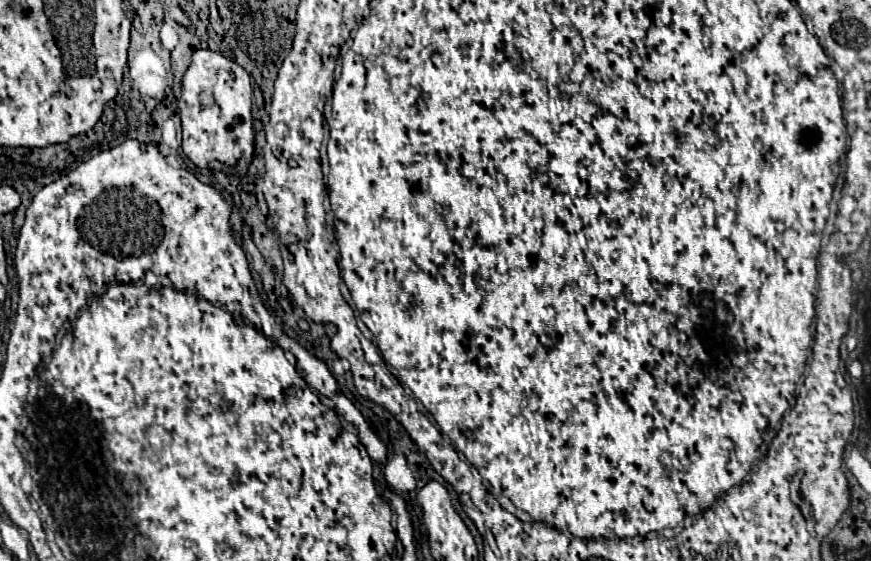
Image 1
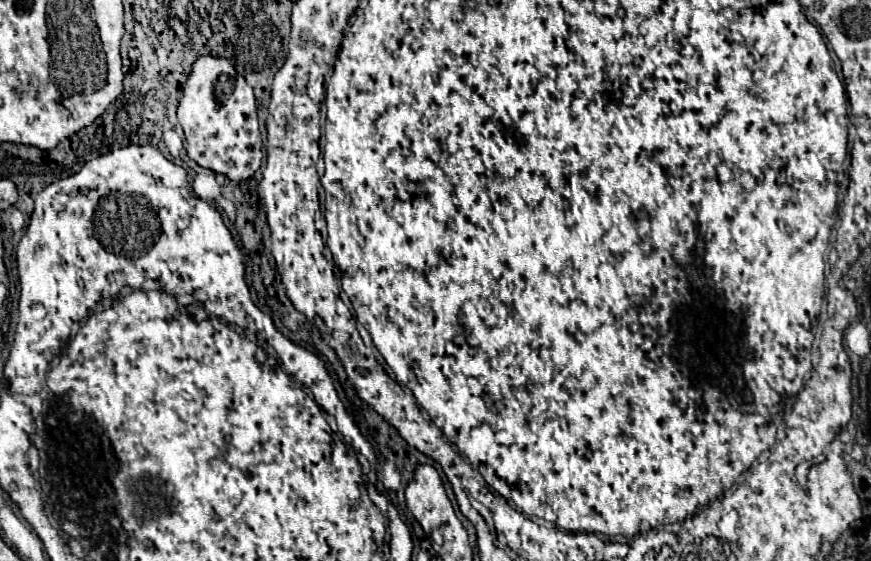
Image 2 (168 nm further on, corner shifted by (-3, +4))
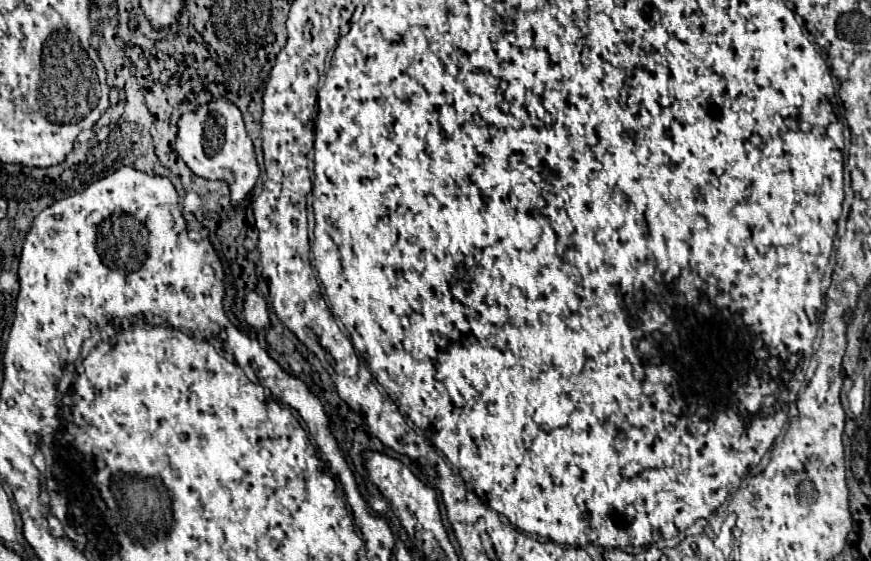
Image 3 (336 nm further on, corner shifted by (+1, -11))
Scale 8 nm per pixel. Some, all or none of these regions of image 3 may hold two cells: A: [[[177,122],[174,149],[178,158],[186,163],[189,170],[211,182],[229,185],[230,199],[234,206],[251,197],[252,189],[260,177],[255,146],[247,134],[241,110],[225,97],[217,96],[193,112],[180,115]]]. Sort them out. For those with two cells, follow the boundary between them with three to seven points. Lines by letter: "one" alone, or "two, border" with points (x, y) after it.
A: one

